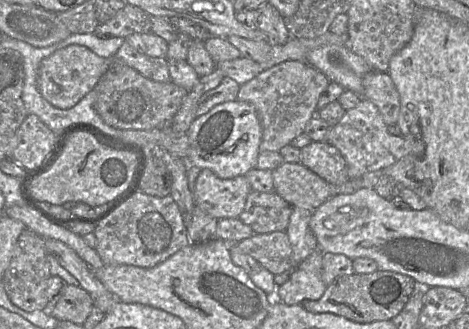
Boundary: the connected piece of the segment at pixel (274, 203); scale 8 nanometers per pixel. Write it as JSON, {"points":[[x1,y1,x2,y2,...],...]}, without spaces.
{"points":[[251,191,238,217,254,234,286,231,292,206,275,192]]}

